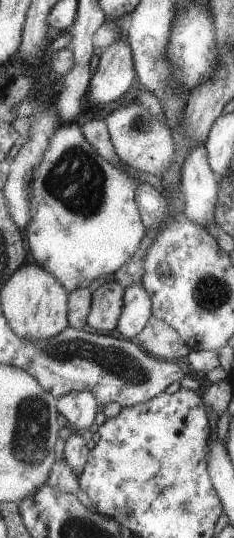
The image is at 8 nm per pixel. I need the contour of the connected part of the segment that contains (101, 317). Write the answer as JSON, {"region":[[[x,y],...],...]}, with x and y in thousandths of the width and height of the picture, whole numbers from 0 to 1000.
{"region":[[[504,522],[444,526],[397,541],[397,569],[385,586],[376,587],[376,610],[419,619],[479,619],[500,621],[504,597],[521,589],[530,574],[534,533]]]}

